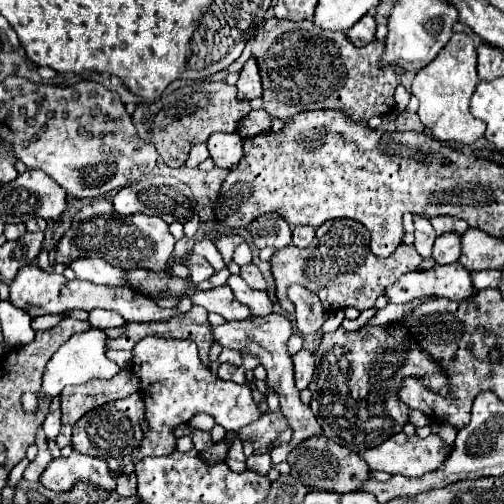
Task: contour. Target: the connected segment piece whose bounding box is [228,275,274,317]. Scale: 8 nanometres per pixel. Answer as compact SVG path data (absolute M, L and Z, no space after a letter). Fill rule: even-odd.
M230 275L228 285L230 285L230 289L234 291L236 299L250 309L250 315L252 315L252 317L264 317L264 315L274 313L274 303L272 303L272 299L268 297L268 293L250 289L240 275Z

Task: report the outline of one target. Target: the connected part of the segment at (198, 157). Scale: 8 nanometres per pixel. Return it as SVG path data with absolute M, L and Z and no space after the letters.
M200 143L200 145L194 145L192 147L192 151L190 151L190 157L188 157L188 161L186 161L186 165L188 167L196 167L196 165L200 165L204 159L208 159L208 145L206 143Z

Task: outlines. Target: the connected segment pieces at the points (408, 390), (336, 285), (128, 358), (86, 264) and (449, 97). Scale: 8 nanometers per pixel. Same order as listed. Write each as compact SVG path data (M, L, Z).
M406 379L404 385L400 387L398 397L410 407L410 409L420 409L428 417L432 417L432 393L426 391L426 387L420 383L420 379Z
M330 219L316 227L312 245L308 245L306 249L278 249L270 259L272 275L276 279L276 295L286 313L294 311L292 301L286 295L292 283L314 291L320 297L324 311L336 311L346 307L356 307L360 311L372 309L376 299L386 291L388 285L396 283L408 271L418 271L422 261L424 259L416 253L414 245L404 243L400 243L390 257L376 257L370 251L368 229L354 219Z
M107 350L106 356L108 359L114 361L120 368L123 369L128 368L132 361L132 352L128 350Z
M80 257L70 263L70 269L76 273L78 279L86 279L90 283L98 285L114 285L114 287L124 287L124 275L122 269L116 269L108 265L104 259L92 259L92 257Z
M454 33L452 39L448 41L448 45L440 51L440 57L436 57L436 61L432 61L432 65L426 65L424 69L416 71L416 75L412 79L412 95L416 95L420 101L418 117L424 123L424 127L430 129L438 141L454 141L454 143L472 145L478 137L484 135L484 121L476 119L470 113L470 97L472 97L478 81L480 81L480 77L476 71L476 41L472 37L468 37L466 33Z

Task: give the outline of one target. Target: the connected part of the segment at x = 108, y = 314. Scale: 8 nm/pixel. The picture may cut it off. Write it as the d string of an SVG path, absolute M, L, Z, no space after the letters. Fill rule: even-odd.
M94 309L94 311L90 311L88 321L90 321L92 327L102 327L102 329L124 325L124 319L122 319L118 313L114 313L114 311L104 311L104 309Z

